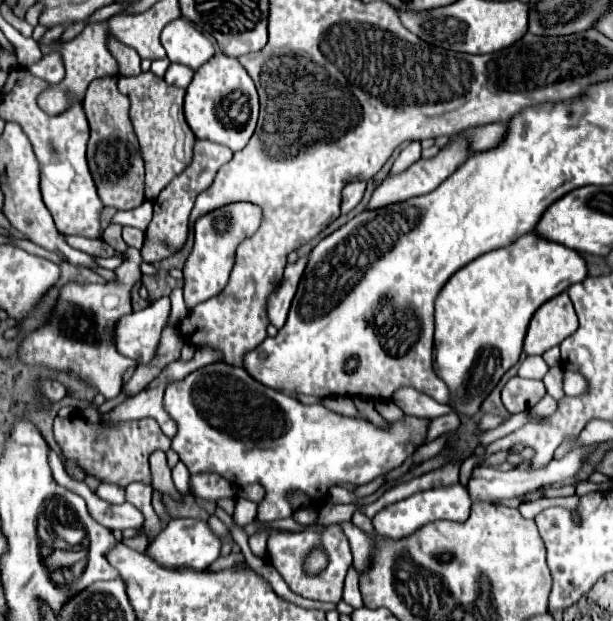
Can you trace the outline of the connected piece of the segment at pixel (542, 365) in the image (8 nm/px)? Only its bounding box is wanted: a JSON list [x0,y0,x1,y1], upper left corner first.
[518,355,548,379]

